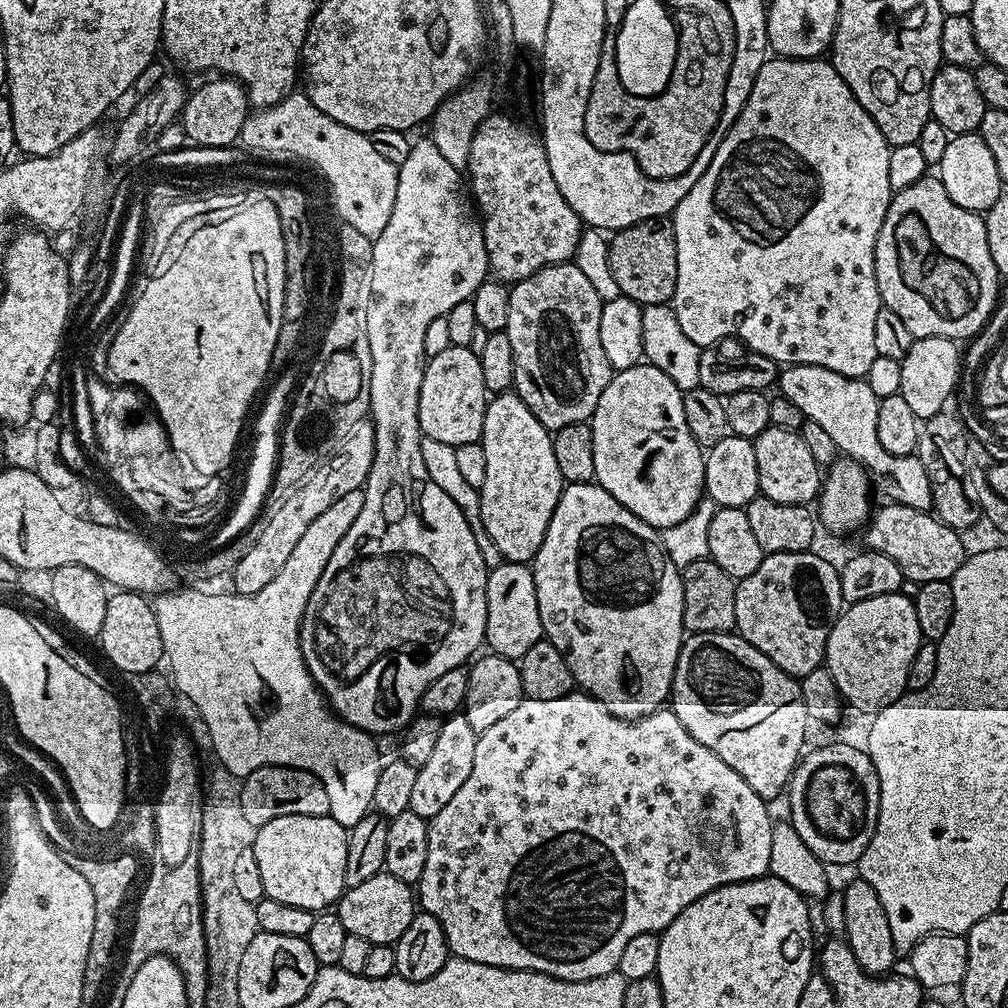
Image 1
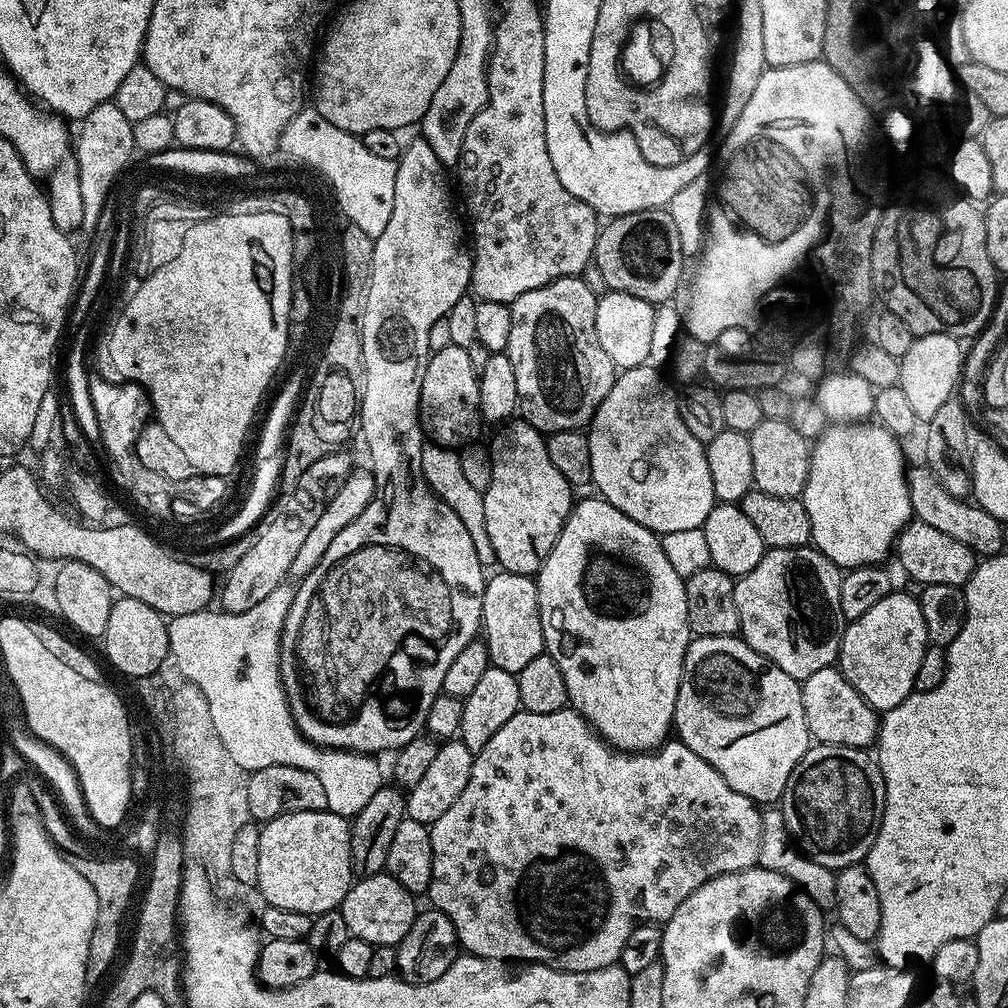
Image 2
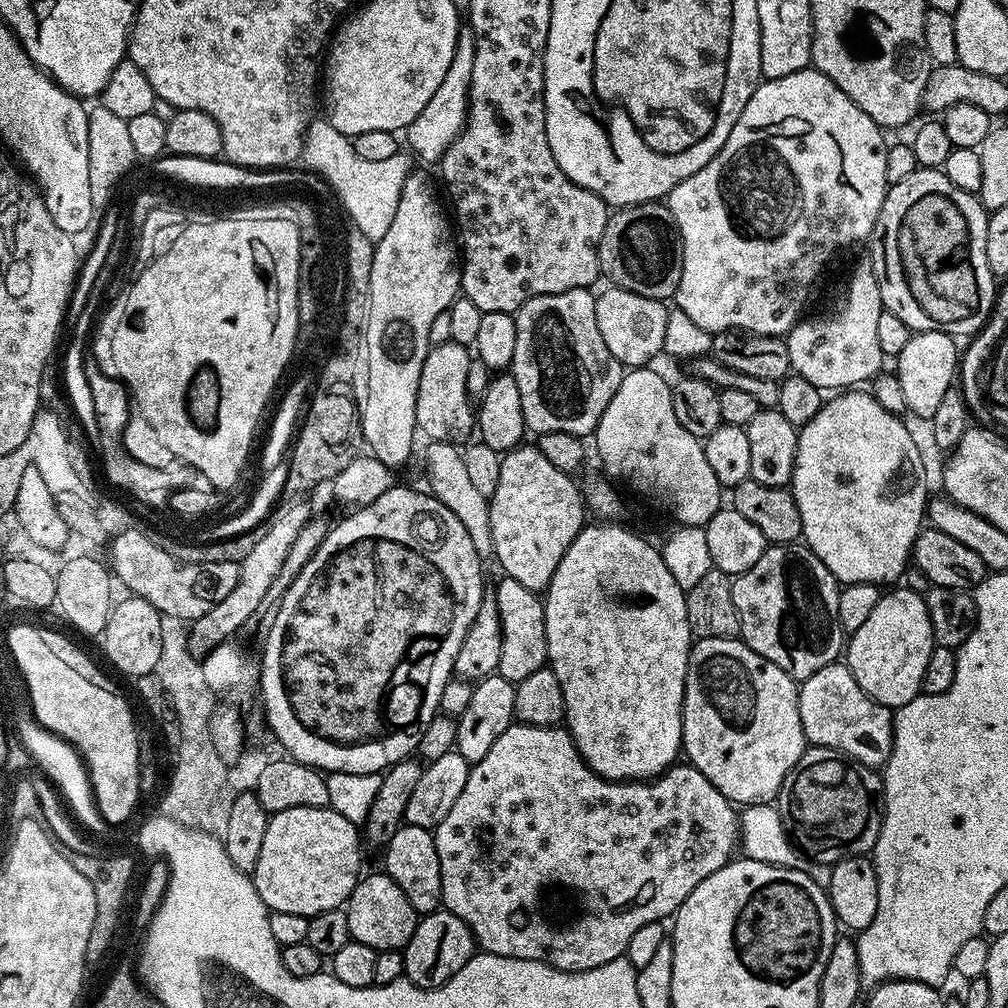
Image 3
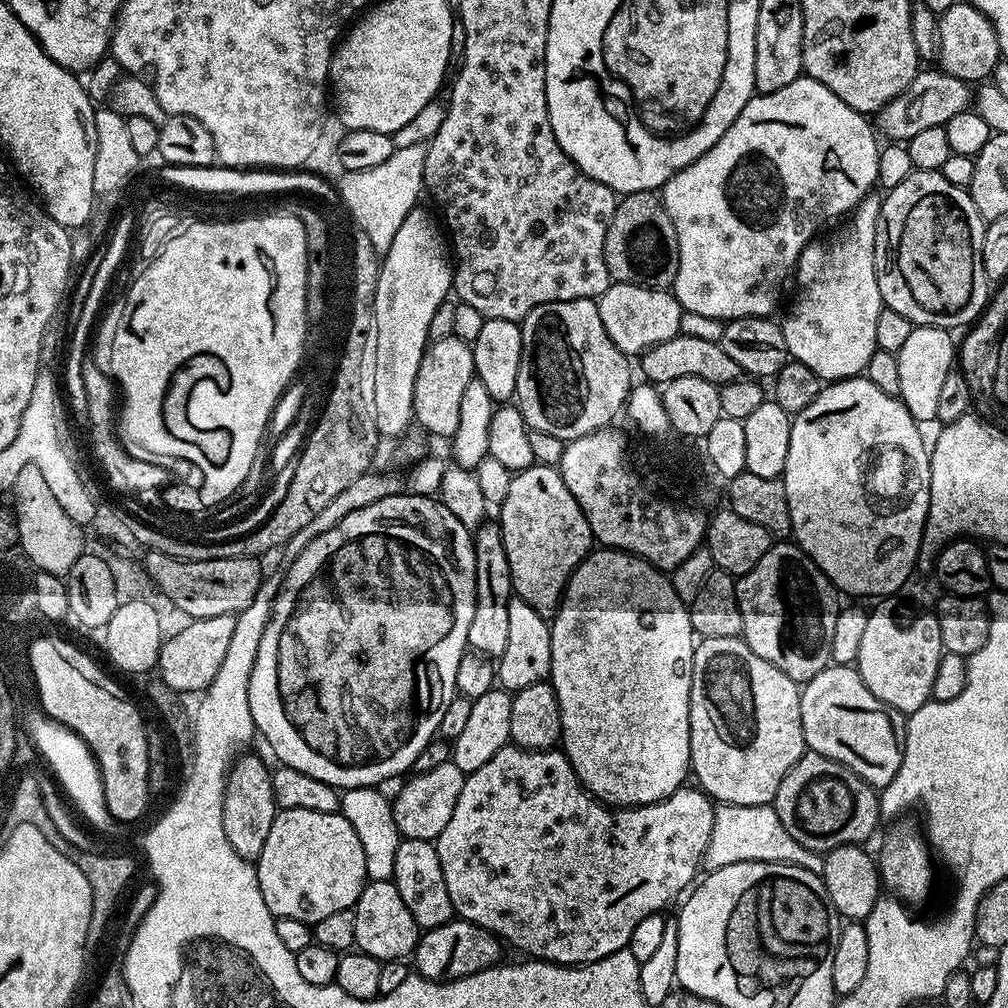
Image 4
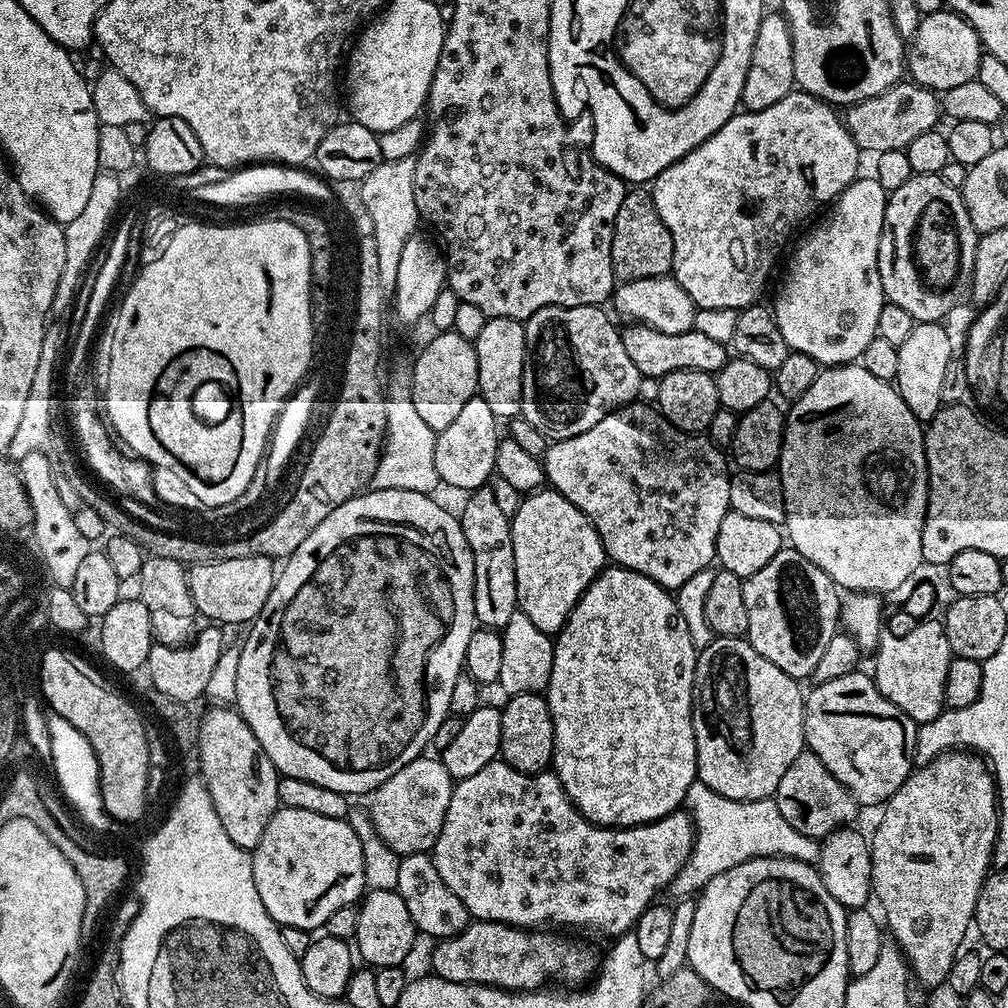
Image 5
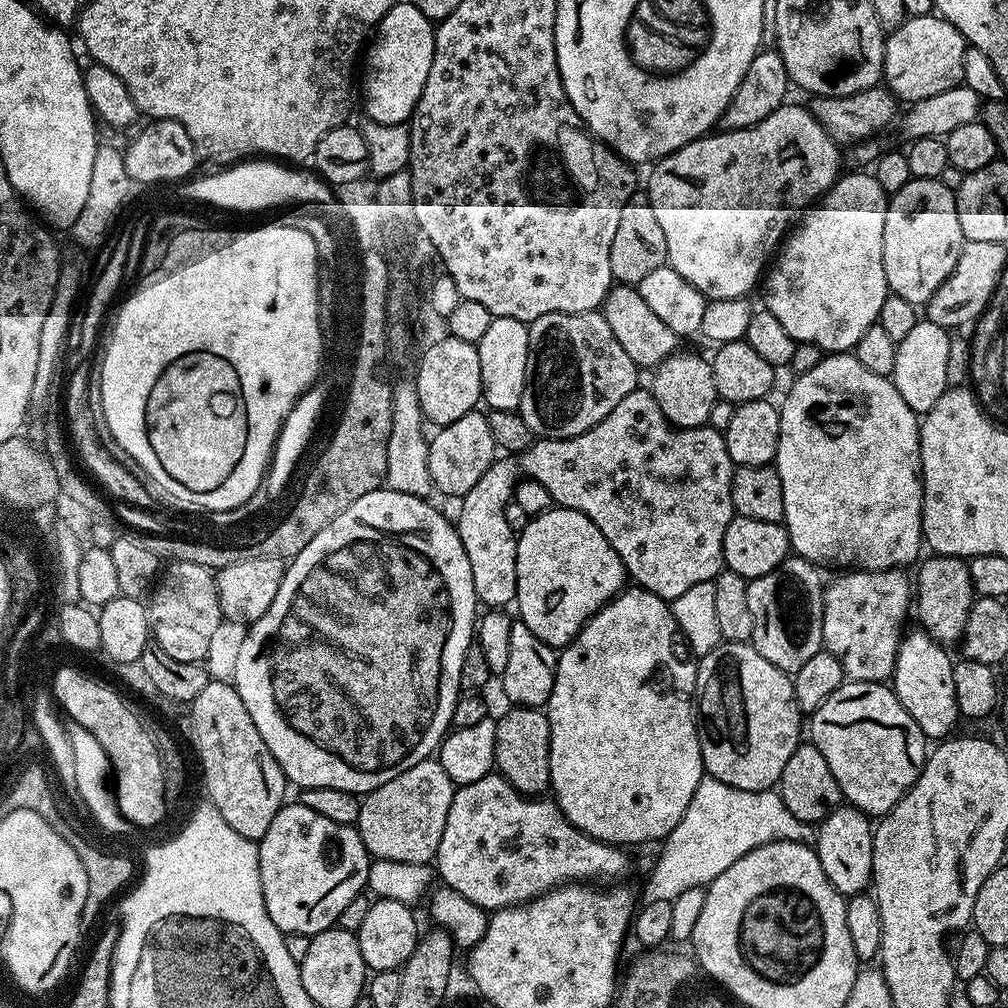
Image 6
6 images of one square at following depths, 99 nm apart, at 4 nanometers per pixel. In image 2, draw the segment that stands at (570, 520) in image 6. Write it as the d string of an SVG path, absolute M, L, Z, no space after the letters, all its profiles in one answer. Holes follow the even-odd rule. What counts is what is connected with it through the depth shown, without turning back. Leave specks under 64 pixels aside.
M527 422L516 423L505 423L502 428L505 432L498 433L492 440L492 487L483 493L486 531L492 535L494 554L501 569L535 577L542 562L546 562L550 550L554 550L554 542L558 542L558 534L562 534L562 526L567 516L572 513L574 489L564 481L562 474L554 470L554 462L550 462L546 454L545 433Z

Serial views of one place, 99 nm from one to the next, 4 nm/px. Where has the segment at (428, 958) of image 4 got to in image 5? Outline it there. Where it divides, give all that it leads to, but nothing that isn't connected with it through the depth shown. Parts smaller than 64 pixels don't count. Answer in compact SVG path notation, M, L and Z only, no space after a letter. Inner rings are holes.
M476 920L469 923L456 936L439 941L432 952L431 971L444 980L459 984L487 984L490 988L502 988L506 992L531 992L545 987L547 980L565 980L568 986L580 986L593 979L598 968L598 956L588 944L571 940L571 935L555 936L552 930L515 928L512 924L499 924L493 920Z

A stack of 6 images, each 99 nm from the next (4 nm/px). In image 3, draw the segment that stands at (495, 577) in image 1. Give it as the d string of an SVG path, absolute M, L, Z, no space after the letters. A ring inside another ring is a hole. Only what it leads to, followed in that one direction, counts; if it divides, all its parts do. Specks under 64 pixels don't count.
M504 576L501 581L494 588L502 622L502 658L498 658L496 672L517 685L522 682L522 678L530 678L534 670L545 667L548 659L544 602L537 593L526 590L522 582L514 582L514 578Z

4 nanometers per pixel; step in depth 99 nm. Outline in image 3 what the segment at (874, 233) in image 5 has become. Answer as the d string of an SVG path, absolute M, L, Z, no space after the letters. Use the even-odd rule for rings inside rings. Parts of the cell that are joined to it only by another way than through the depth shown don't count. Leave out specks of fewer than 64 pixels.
M864 262L853 270L852 277L848 280L848 293L845 294L844 301L833 312L828 312L825 316L812 316L809 320L801 318L788 332L786 343L792 363L791 371L797 376L806 378L806 382L814 382L814 386L822 390L829 390L828 388L848 390L853 386L863 385L860 384L863 380L864 383L871 381L872 377L877 376L886 364L882 346L878 346L878 318L881 311L882 305L874 270L871 263Z

